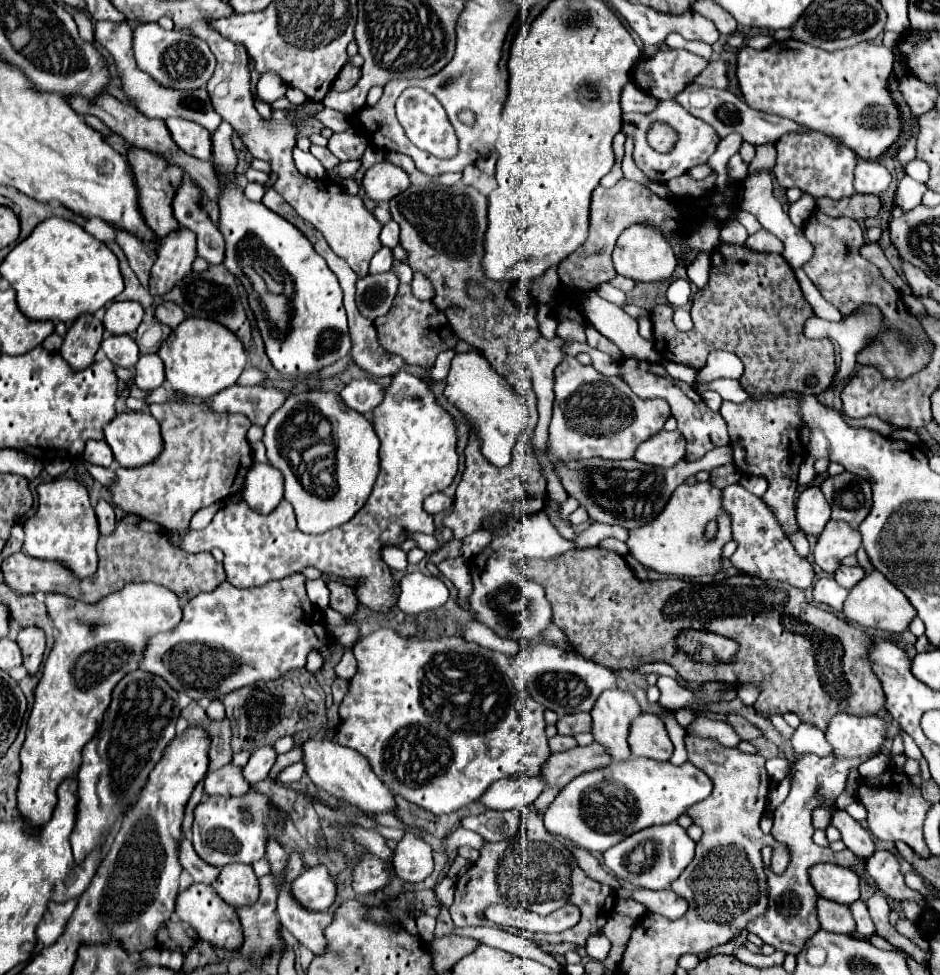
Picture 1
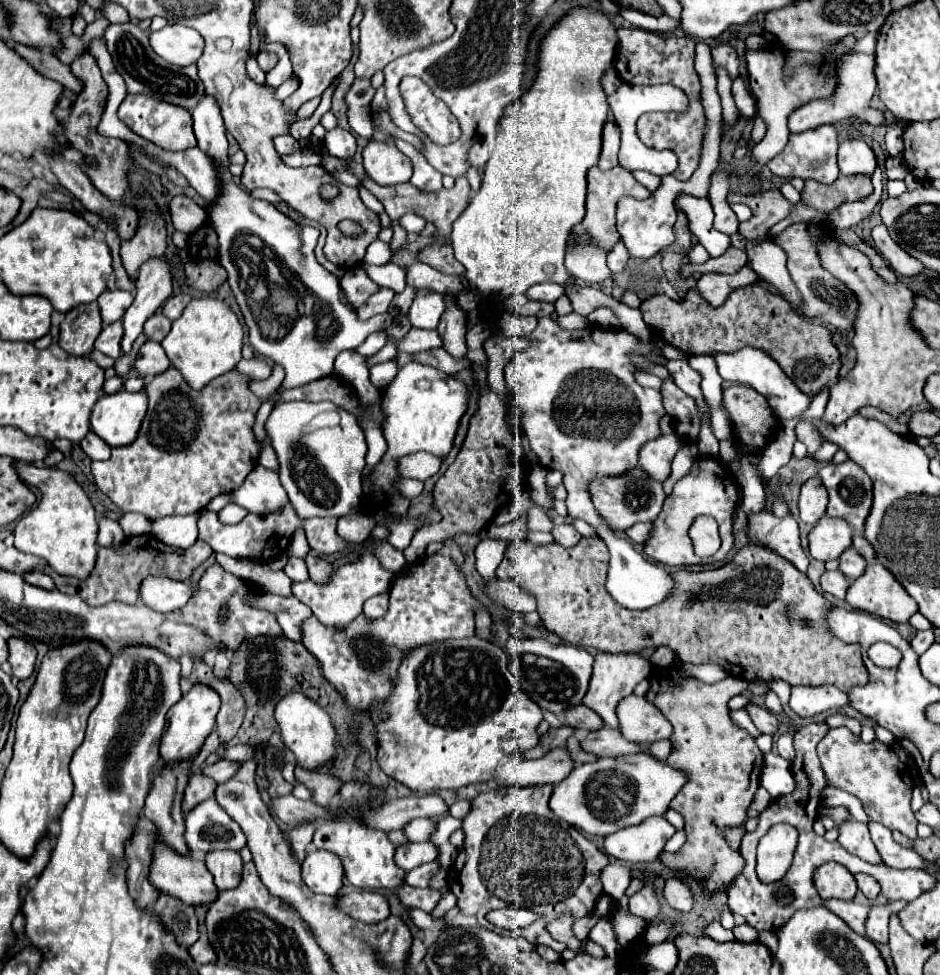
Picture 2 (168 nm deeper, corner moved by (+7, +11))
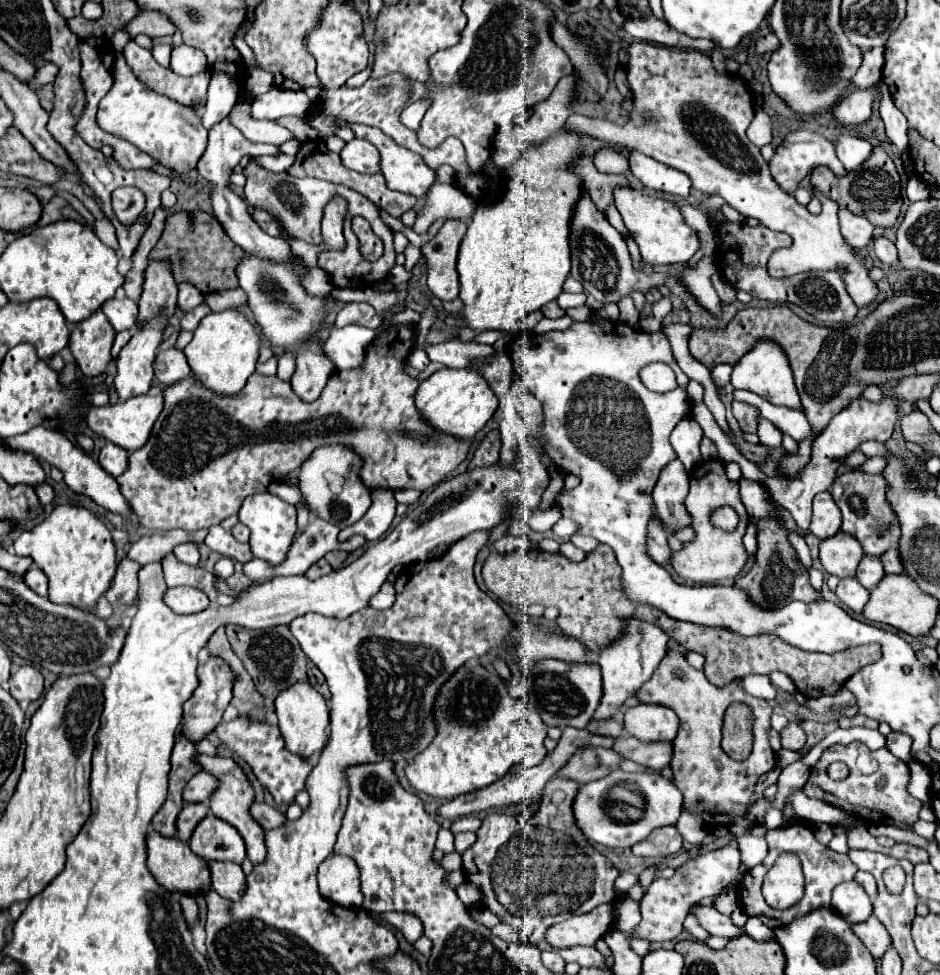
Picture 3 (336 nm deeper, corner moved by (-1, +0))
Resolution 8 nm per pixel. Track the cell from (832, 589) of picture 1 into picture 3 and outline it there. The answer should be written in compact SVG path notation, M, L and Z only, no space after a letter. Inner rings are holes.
M855 577L841 579L835 593L841 599L841 603L845 603L855 613L861 613L863 607L865 607L865 603L869 601L869 591Z

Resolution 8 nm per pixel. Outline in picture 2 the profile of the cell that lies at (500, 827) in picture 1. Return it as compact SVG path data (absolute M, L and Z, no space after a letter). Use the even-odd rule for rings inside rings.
M457 800L453 806L449 806L449 814L455 818L465 818L465 814L471 812L471 802L469 800Z

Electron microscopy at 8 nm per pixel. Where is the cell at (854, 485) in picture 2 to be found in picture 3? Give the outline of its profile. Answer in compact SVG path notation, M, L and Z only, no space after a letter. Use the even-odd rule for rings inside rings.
M847 471L839 475L831 487L831 495L843 513L843 531L853 535L867 555L883 555L887 549L899 547L899 519L887 501L887 479L863 471Z

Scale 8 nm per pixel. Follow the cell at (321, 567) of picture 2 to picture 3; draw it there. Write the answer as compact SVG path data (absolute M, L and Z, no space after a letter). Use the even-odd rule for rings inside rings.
M319 559L319 561L315 561L313 565L311 565L311 569L307 569L307 577L309 579L319 579L319 577L323 577L323 575L329 575L333 569L331 569L331 565L325 561L325 559Z

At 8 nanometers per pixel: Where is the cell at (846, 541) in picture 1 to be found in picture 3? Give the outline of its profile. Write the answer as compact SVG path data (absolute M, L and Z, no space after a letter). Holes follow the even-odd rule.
M843 531L821 541L819 545L819 559L823 569L829 575L837 575L839 579L853 577L861 557L863 549L859 547L859 541Z

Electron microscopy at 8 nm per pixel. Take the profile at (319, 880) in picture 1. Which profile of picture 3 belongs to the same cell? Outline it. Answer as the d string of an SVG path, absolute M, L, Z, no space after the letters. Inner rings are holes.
M333 853L319 865L319 891L325 899L343 907L361 907L363 893L359 867L351 857Z

